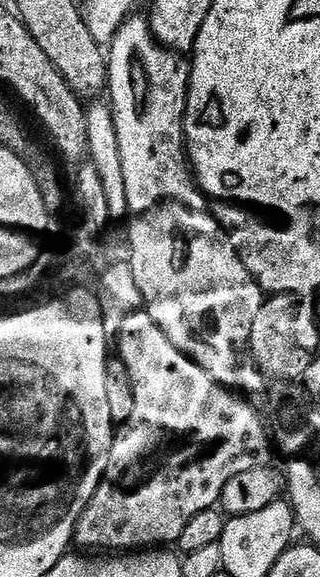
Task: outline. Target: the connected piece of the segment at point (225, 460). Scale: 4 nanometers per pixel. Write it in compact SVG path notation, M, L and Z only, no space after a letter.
M139 311L128 315L124 319L124 323L120 323L116 344L118 344L117 356L121 357L124 367L128 367L136 403L132 407L132 415L128 415L126 424L115 432L112 451L108 455L106 464L106 473L102 477L102 482L96 487L88 507L84 507L74 528L73 544L79 545L82 548L79 550L82 551L145 551L151 547L169 545L168 543L175 544L181 532L184 531L184 527L188 525L188 521L203 509L204 503L212 503L217 500L221 485L228 483L228 480L235 475L240 475L243 471L252 471L256 467L270 465L272 461L270 459L272 437L267 426L266 429L262 426L261 415L248 402L241 401L233 393L235 391L233 388L221 385L212 375L208 375L208 371L204 371L204 367L200 367L192 359L188 359L188 355L184 355L179 349L172 347L172 339L168 339L168 335L164 335L164 331L160 331L160 327L154 322L150 313Z

